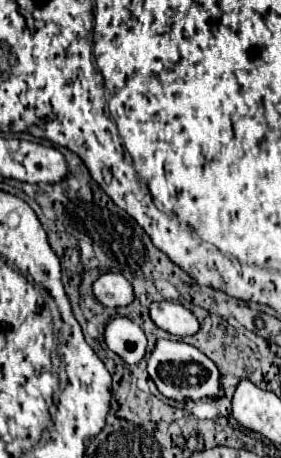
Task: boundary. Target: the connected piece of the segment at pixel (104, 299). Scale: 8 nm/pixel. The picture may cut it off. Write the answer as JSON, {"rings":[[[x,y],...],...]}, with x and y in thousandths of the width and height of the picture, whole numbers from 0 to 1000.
{"rings":[[[367,596],[331,618],[331,640],[345,657],[374,670],[438,670],[473,653],[473,627],[431,596]]]}

